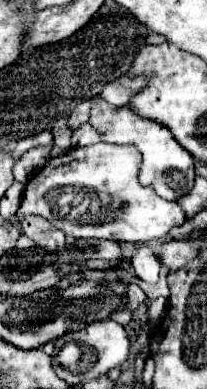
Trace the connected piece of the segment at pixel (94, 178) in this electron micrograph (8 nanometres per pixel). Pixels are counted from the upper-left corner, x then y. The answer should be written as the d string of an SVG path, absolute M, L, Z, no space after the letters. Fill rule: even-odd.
M96 143L96 145L90 145L90 147L82 147L82 149L70 149L66 155L50 159L50 161L46 163L46 167L26 183L24 199L22 199L22 205L20 205L18 213L16 213L16 221L26 219L26 217L30 217L30 215L40 215L40 217L48 219L54 227L58 227L60 231L64 231L66 235L74 235L76 239L78 239L78 237L82 237L82 239L94 237L94 239L112 239L112 241L118 241L118 243L122 243L122 241L128 241L128 243L148 243L148 241L152 241L152 239L164 239L170 229L174 229L174 227L178 227L178 225L182 225L182 223L186 221L186 219L184 219L184 211L178 207L178 203L166 201L166 199L162 199L160 195L156 195L156 191L154 191L152 187L142 187L142 185L138 183L138 163L140 163L140 161L142 161L142 155L138 155L138 151L134 151L134 147L114 147L114 145L108 145L108 143ZM82 187L94 191L96 197L100 199L100 207L98 207L96 211L92 211L90 215L86 215L86 217L90 217L90 221L88 221L88 219L86 219L86 221L82 219Z

